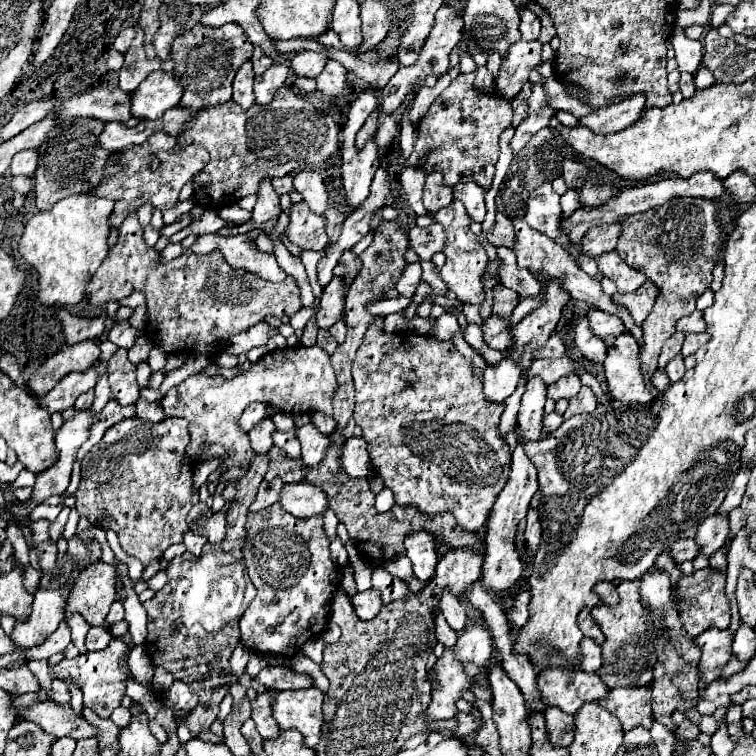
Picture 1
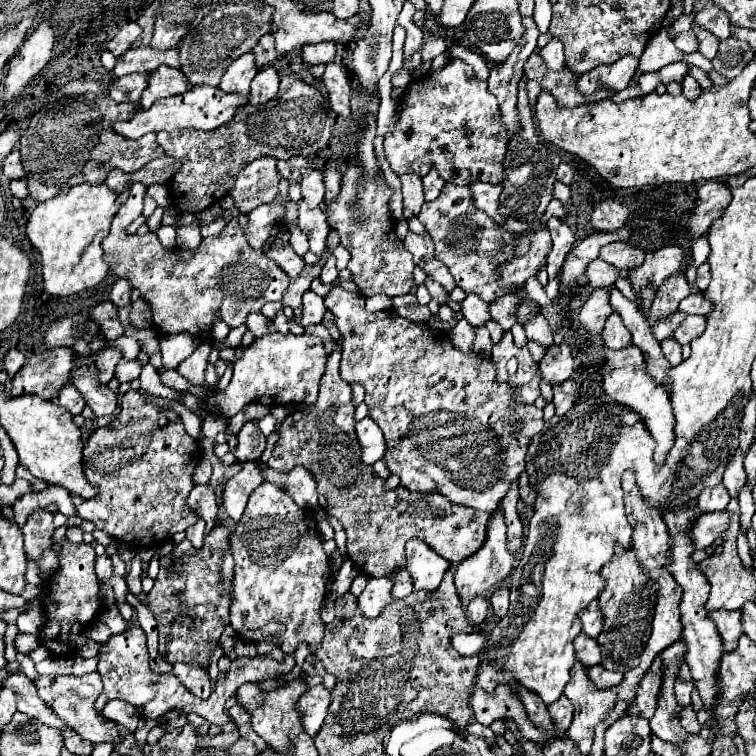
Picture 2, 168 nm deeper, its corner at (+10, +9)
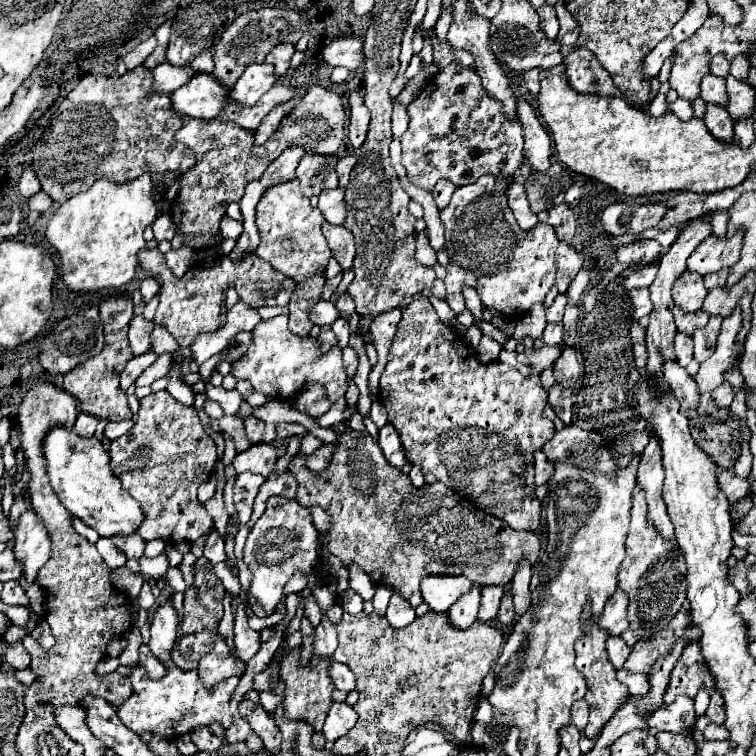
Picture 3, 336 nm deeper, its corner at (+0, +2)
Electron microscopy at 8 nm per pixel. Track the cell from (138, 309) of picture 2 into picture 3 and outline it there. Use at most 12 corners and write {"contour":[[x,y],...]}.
{"contour":[[159,325],[153,329],[153,351],[179,353],[179,343]]}

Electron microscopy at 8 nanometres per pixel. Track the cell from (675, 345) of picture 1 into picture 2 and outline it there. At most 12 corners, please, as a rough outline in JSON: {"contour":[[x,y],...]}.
{"contour":[[685,314],[673,316],[653,326],[657,342],[671,338],[675,328],[683,322]]}

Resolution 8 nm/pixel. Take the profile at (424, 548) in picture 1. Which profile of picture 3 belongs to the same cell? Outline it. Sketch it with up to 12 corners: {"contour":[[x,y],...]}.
{"contour":[[431,575],[423,579],[423,601],[447,613],[471,589],[465,577]]}

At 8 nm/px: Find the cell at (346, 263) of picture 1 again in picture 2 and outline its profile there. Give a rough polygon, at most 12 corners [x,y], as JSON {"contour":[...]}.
{"contour":[[329,256],[321,270],[323,284],[331,284],[337,278],[335,258]]}

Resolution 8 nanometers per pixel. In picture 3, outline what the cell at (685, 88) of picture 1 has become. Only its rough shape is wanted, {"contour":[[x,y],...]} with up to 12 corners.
{"contour":[[707,105],[705,125],[719,141],[737,141],[727,109]]}

